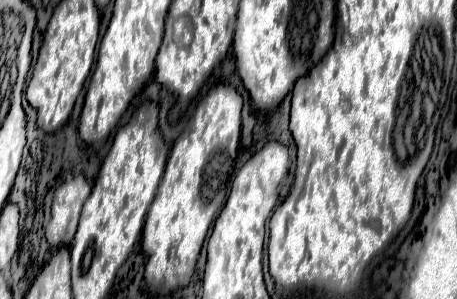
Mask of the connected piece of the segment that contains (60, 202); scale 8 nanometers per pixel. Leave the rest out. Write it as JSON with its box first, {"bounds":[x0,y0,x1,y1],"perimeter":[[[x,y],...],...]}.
{"bounds":[46,173,92,249],"perimeter":[[[82,173],[74,175],[60,187],[56,187],[54,201],[52,201],[52,219],[46,227],[46,239],[52,249],[66,247],[72,243],[76,233],[80,209],[88,199],[92,185],[86,181]]]}

